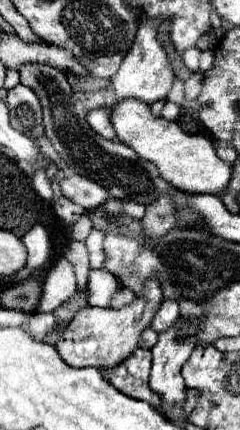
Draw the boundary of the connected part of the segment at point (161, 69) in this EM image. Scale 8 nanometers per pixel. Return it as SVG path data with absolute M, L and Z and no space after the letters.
M141 17L139 21L139 29L133 41L133 47L129 49L129 53L125 55L119 71L113 75L113 89L117 93L117 99L125 99L125 97L135 97L139 101L145 101L147 105L155 103L157 99L165 99L171 85L173 85L173 67L167 59L165 47L159 41L159 27L163 23L163 17L151 19L151 17Z

